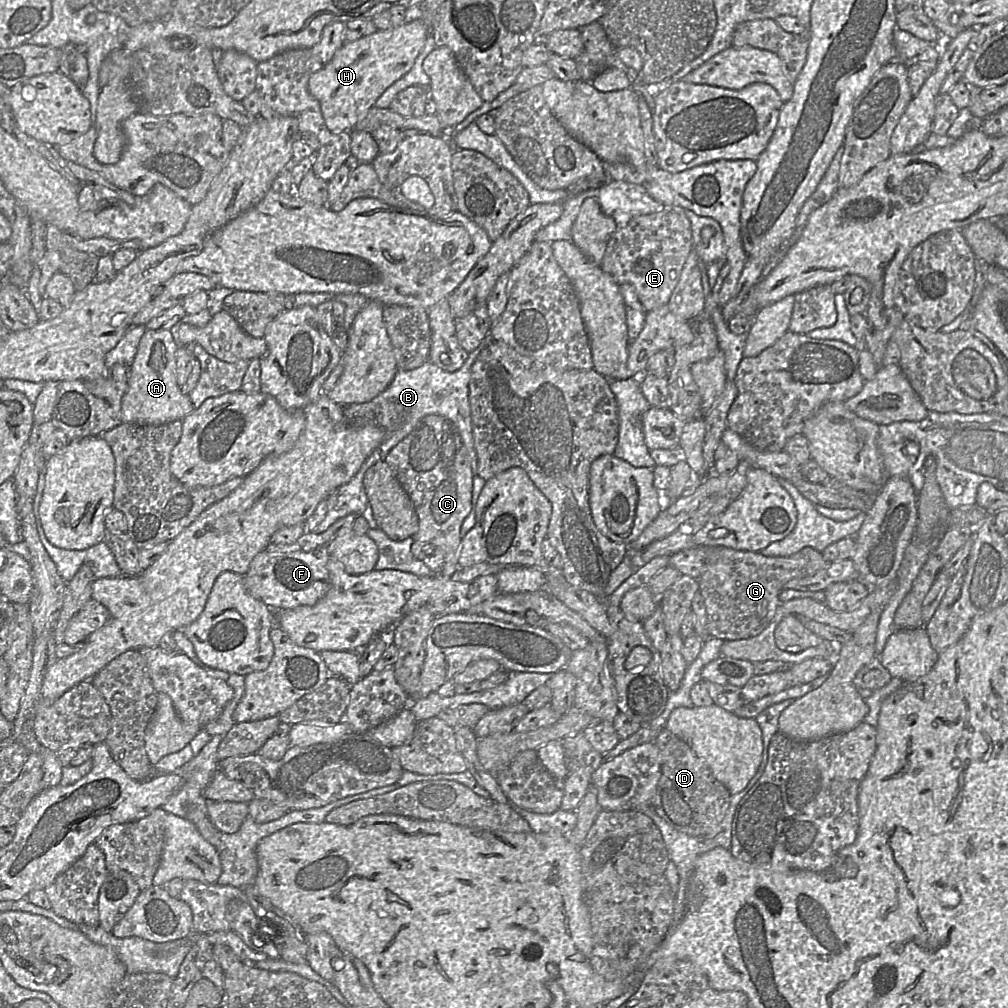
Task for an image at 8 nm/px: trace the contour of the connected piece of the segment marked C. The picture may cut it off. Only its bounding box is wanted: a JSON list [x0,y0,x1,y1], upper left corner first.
[383,415,475,578]

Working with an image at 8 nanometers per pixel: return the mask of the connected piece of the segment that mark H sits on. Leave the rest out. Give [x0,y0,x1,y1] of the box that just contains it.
[308,19,428,133]

